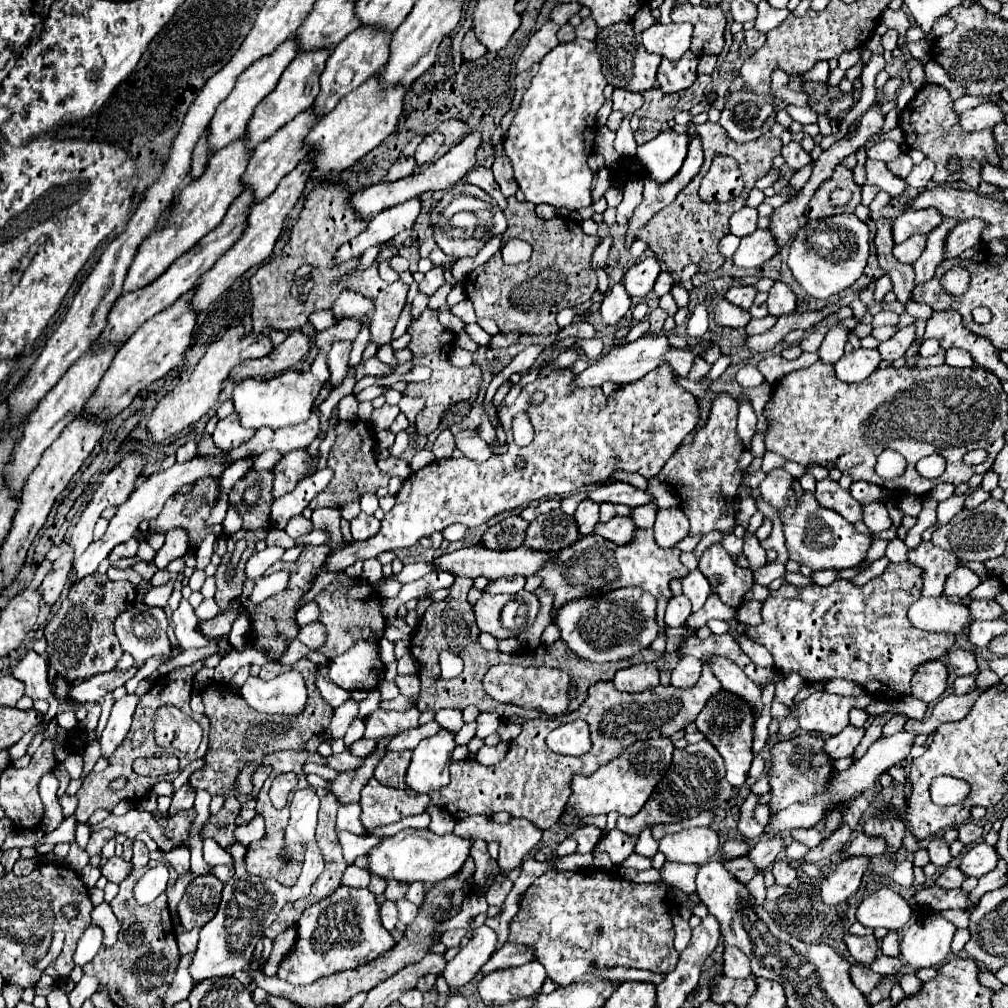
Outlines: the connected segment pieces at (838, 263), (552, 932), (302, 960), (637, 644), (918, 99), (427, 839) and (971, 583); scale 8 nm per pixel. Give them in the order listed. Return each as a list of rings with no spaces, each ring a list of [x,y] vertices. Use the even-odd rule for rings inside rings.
[[[854,213],[834,215],[828,219],[828,223],[808,223],[798,231],[798,235],[792,241],[788,255],[790,271],[808,295],[816,299],[828,299],[836,293],[846,291],[862,275],[868,261],[868,239],[870,235],[866,223],[862,223]],[[826,227],[830,231],[828,245],[826,239],[820,239],[820,233],[824,233]]]
[[[584,869],[582,873],[548,871],[526,889],[520,909],[510,921],[508,941],[530,945],[534,949],[534,959],[546,967],[548,977],[560,987],[574,983],[582,975],[594,973],[594,969],[610,969],[618,965],[648,969],[654,973],[670,973],[680,956],[674,949],[672,905],[674,903],[666,885],[626,881],[610,875],[606,869]]]
[[[338,887],[326,899],[304,909],[298,921],[296,949],[282,961],[278,977],[290,981],[290,985],[308,985],[324,975],[332,975],[344,969],[356,969],[384,955],[396,945],[390,931],[380,923],[380,909],[376,897],[368,889]]]
[[[640,587],[610,591],[604,597],[594,599],[578,599],[560,607],[556,625],[560,627],[562,639],[568,643],[568,647],[588,661],[606,663],[628,659],[640,649],[646,649],[656,639],[656,599],[646,595],[646,591]]]
[[[934,83],[924,85],[916,93],[916,97],[900,113],[900,129],[904,131],[906,145],[910,149],[920,149],[926,157],[934,159],[934,163],[936,163],[936,173],[932,177],[934,183],[954,183],[954,181],[962,179],[974,191],[978,191],[982,195],[992,195],[994,191],[998,191],[998,187],[982,181],[982,177],[980,177],[982,159],[990,159],[990,163],[998,163],[1000,165],[1000,157],[994,151],[996,141],[994,141],[992,131],[964,133],[958,127],[958,113],[954,113],[952,99],[950,99],[950,95],[948,95],[948,91],[944,87],[934,85]],[[952,159],[958,159],[958,163],[962,165],[962,169],[956,171],[956,173],[948,171],[948,167],[946,167]]]
[[[402,829],[392,837],[384,837],[378,845],[374,845],[368,853],[368,871],[372,875],[398,879],[398,881],[422,881],[434,885],[454,873],[460,871],[464,861],[468,859],[470,839],[450,835],[434,835],[430,829]]]
[[[958,565],[946,579],[946,585],[944,585],[944,595],[948,597],[966,597],[970,595],[972,589],[976,589],[980,585],[980,579],[978,575],[974,575],[968,567],[964,565]]]

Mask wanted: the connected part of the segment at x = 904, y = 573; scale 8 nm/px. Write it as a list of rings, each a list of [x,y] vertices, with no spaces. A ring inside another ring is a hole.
[[[906,561],[890,563],[880,577],[868,581],[862,587],[854,585],[850,579],[838,579],[828,587],[812,585],[800,589],[794,585],[782,585],[764,601],[762,625],[756,629],[748,629],[748,635],[772,653],[774,667],[784,675],[798,671],[808,683],[842,677],[862,685],[876,699],[900,699],[904,695],[910,695],[910,681],[922,663],[936,661],[954,647],[952,633],[922,631],[906,619],[910,603],[914,603],[920,593],[920,571],[916,567],[910,567],[910,563]]]

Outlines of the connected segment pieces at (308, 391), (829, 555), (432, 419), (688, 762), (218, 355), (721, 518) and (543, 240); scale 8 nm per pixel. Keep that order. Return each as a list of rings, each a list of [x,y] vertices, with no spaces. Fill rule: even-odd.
[[[320,353],[312,367],[308,371],[284,371],[278,377],[272,379],[246,379],[240,381],[232,393],[234,409],[240,415],[240,423],[250,429],[260,427],[288,427],[288,425],[300,425],[310,417],[314,399],[318,397],[324,383],[330,379],[328,369],[328,355]]]
[[[792,489],[788,505],[780,509],[780,521],[786,537],[788,557],[800,565],[812,567],[814,571],[854,567],[866,557],[866,551],[872,543],[866,535],[858,533],[854,525],[850,525],[842,515],[818,505],[812,491],[802,491],[802,495],[796,497],[796,491]]]
[[[426,309],[420,317],[416,317],[412,321],[412,325],[408,327],[408,333],[412,335],[412,341],[408,345],[408,349],[412,351],[412,363],[414,365],[426,365],[426,367],[432,369],[432,375],[430,375],[428,381],[408,383],[408,387],[404,389],[404,395],[422,397],[426,401],[426,405],[418,413],[418,421],[416,421],[418,435],[426,437],[436,429],[438,417],[448,407],[452,407],[456,403],[464,403],[464,401],[470,401],[470,403],[476,401],[476,395],[478,395],[478,389],[480,389],[480,369],[476,364],[472,364],[471,367],[466,367],[466,369],[460,369],[460,367],[454,367],[450,363],[448,355],[450,355],[450,349],[452,349],[456,335],[452,331],[448,331],[446,327],[442,327],[442,323],[438,321],[436,309]]]
[[[700,741],[684,749],[674,749],[670,769],[658,781],[654,793],[650,795],[642,811],[634,817],[618,817],[618,827],[628,835],[640,835],[640,815],[642,815],[642,829],[652,827],[654,823],[676,823],[684,819],[694,819],[700,811],[720,809],[724,803],[730,801],[732,791],[734,787],[726,781],[724,759],[708,741]]]
[[[242,327],[228,329],[220,341],[216,341],[208,347],[206,355],[200,359],[200,363],[192,371],[190,379],[182,385],[176,385],[166,397],[162,397],[158,401],[158,405],[154,407],[152,417],[148,421],[148,433],[150,433],[152,441],[154,443],[164,443],[166,439],[174,437],[178,431],[196,423],[202,415],[206,415],[214,407],[214,403],[218,399],[218,393],[220,393],[220,383],[228,377],[232,367],[236,367],[238,363],[242,363],[246,359],[264,357],[270,351],[272,351],[272,345],[270,345],[268,335],[262,335],[262,333],[244,335]]]
[[[718,393],[712,401],[706,425],[694,433],[688,445],[678,447],[678,451],[670,457],[666,467],[658,473],[658,479],[670,485],[682,501],[680,509],[690,521],[688,537],[692,535],[704,537],[710,531],[720,531],[722,533],[720,545],[732,557],[742,553],[742,539],[734,535],[736,499],[738,487],[742,483],[742,469],[738,467],[738,459],[744,451],[742,439],[736,433],[736,415],[738,415],[736,399],[730,393]]]
[[[508,197],[508,207],[504,209],[508,231],[502,235],[502,243],[510,237],[530,243],[532,257],[526,263],[506,265],[500,257],[500,251],[496,251],[484,265],[466,277],[464,291],[474,303],[476,315],[492,319],[500,327],[500,333],[518,331],[554,337],[560,331],[556,323],[558,311],[590,301],[598,287],[590,257],[594,247],[600,243],[600,237],[586,235],[580,223],[570,217],[540,219],[534,207],[534,203]]]

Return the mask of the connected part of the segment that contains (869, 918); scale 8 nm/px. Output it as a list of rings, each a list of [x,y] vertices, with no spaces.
[[[884,887],[862,901],[856,919],[872,929],[902,929],[912,917],[910,905],[890,887]]]

